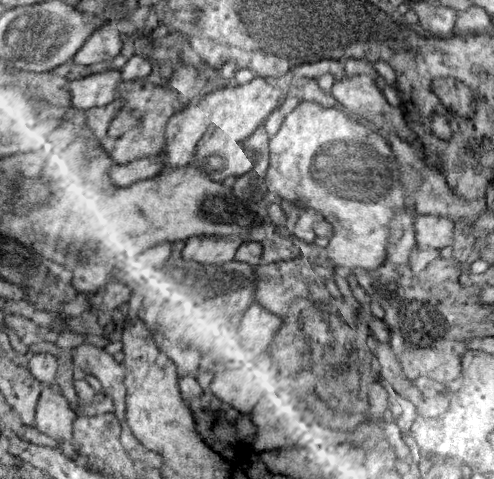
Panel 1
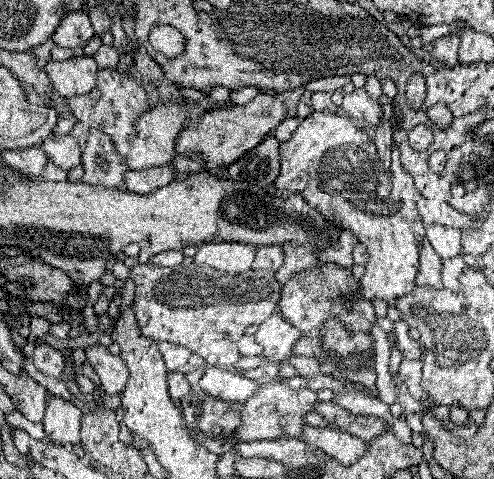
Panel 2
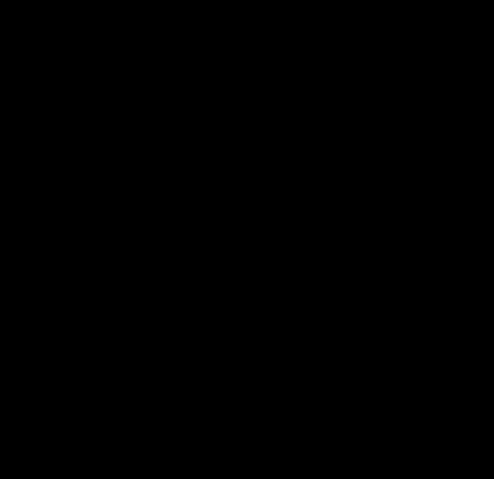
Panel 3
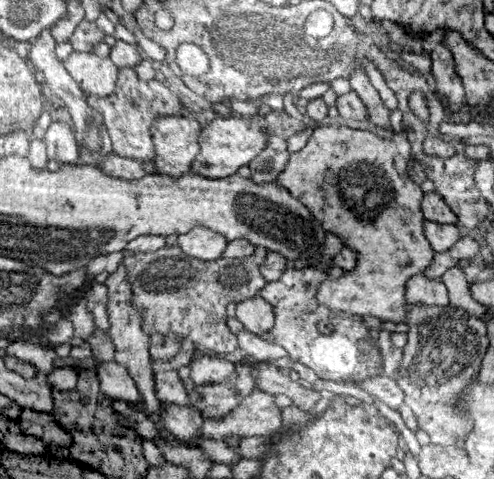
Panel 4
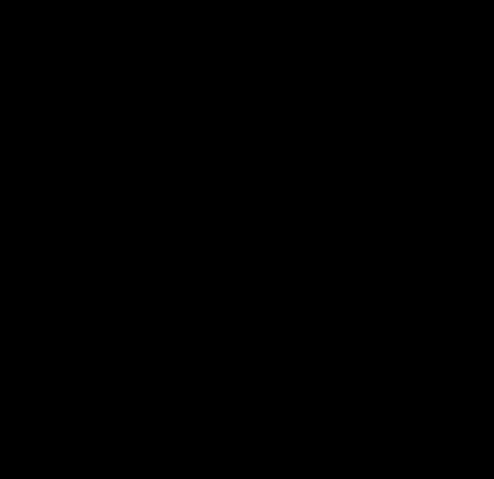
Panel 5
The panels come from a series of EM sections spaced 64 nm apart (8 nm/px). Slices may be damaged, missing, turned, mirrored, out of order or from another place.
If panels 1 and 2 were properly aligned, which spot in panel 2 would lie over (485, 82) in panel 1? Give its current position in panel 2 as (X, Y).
(475, 102)

